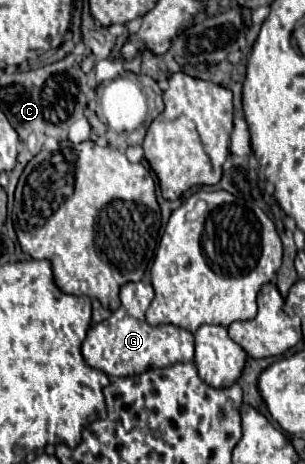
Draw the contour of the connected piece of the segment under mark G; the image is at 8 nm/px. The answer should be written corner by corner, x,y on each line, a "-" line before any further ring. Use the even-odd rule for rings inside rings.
141,281
139,283
125,283
121,287
121,307
115,313
111,313
109,319
105,319
97,325
91,325
91,329
87,331
87,337
81,345
81,355
83,355
85,363
103,371
109,377
133,377
133,375
139,375
139,373
153,369
153,367
169,367
175,363
193,361
193,353
195,353
193,333
189,333
187,329
181,329
177,325
155,325
155,327
151,327
145,321
145,311
147,311
151,301
153,301
151,283
141,283

